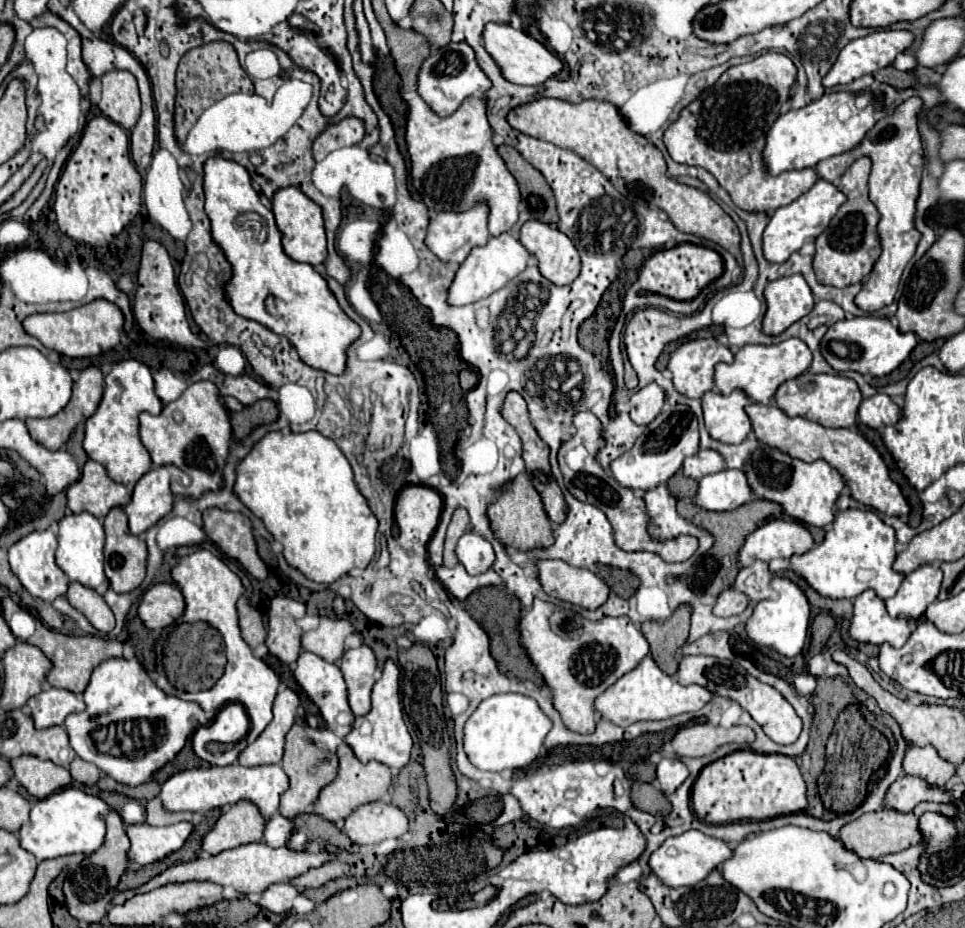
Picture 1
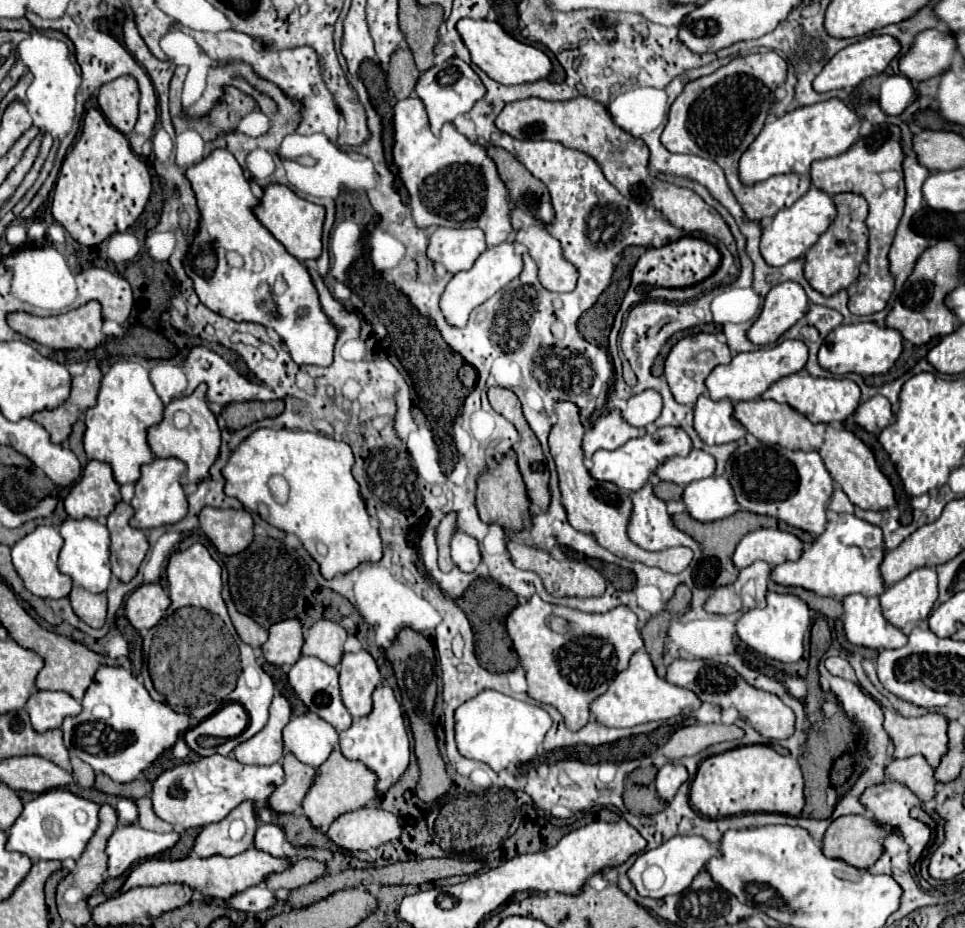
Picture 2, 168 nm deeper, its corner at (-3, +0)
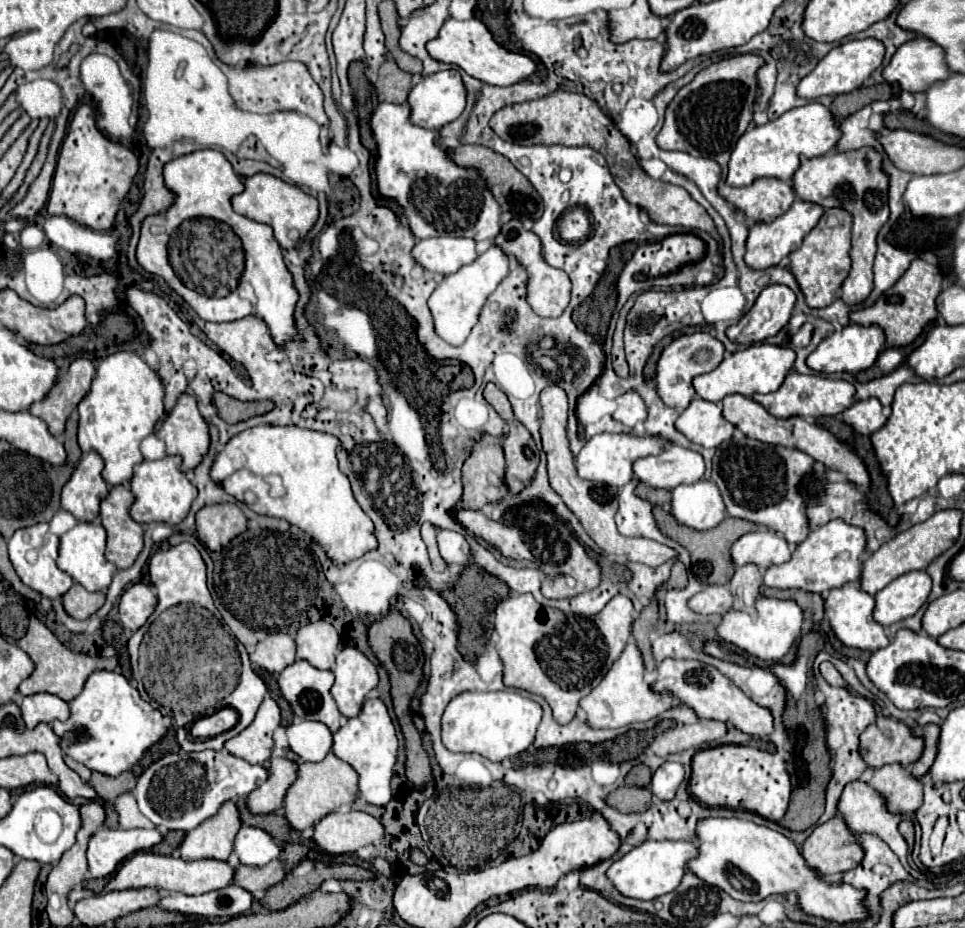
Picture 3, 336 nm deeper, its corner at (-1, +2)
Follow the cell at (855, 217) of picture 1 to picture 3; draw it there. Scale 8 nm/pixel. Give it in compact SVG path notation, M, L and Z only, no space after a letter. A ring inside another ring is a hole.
M828 209L818 225L804 237L802 245L790 253L788 269L794 273L804 297L806 305L812 309L828 307L834 301L834 293L840 289L846 273L850 271L850 227L852 217L844 209Z

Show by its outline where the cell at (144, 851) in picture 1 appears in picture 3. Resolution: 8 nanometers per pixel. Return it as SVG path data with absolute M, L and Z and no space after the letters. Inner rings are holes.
M98 829L88 841L88 871L92 877L112 875L118 865L138 853L148 851L162 841L156 829Z

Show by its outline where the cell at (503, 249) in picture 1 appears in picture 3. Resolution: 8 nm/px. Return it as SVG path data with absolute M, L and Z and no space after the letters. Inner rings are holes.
M492 245L486 253L482 253L474 263L458 269L452 275L446 275L428 299L428 307L434 317L434 329L438 337L442 337L450 345L462 345L470 335L472 327L476 325L488 295L500 285L500 281L506 275L508 275L508 257L496 245Z

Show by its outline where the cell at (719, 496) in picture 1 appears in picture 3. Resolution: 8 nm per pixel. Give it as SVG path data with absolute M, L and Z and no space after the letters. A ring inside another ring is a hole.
M712 481L678 485L672 491L670 507L672 517L680 525L686 525L696 531L708 531L726 517L724 501Z

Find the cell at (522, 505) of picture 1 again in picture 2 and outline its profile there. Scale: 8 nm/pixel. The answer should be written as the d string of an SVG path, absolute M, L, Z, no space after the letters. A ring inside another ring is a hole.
M510 451L508 455L504 455L504 459L496 465L494 471L486 471L478 479L476 507L478 507L480 519L484 523L496 523L502 529L510 529L510 531L526 531L528 527L532 527L530 499L528 499L528 491L524 487L524 479L520 475L514 451Z

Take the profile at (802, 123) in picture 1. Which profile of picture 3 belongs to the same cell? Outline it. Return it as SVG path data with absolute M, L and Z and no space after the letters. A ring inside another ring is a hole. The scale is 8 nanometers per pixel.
M808 103L804 107L790 109L774 121L768 121L760 127L748 127L748 131L738 139L732 151L726 183L732 187L744 187L760 177L776 177L780 181L790 181L802 159L812 159L834 151L840 135L842 133L834 121L834 115L824 105Z

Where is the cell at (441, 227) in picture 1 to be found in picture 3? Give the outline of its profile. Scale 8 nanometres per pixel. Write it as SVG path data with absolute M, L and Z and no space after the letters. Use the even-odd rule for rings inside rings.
M466 237L422 239L412 247L412 257L428 273L446 277L450 273L456 273L460 267L470 265L478 257L474 245L474 239Z

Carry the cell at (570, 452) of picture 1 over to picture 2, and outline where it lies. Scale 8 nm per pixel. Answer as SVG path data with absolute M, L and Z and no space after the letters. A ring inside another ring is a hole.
M562 401L556 405L558 423L550 431L550 453L556 463L556 471L560 477L560 491L562 491L562 503L568 513L568 521L574 529L592 533L602 547L606 547L610 553L628 559L628 561L640 561L650 567L660 567L668 573L680 573L684 571L692 561L692 549L690 547L670 547L664 551L646 551L630 541L628 537L628 523L632 517L632 499L628 491L616 487L614 483L604 483L598 479L592 479L590 471L584 465L584 451L582 451L582 439L584 439L584 425L580 421L580 409L570 403Z

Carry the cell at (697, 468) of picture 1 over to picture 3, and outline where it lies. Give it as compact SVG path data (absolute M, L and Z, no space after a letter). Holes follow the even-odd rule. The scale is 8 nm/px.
M666 445L662 453L634 461L634 475L648 487L674 489L682 483L700 481L704 475L704 459L696 451L680 445Z

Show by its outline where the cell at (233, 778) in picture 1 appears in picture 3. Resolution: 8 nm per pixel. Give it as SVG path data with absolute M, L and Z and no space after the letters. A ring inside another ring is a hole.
M226 749L200 751L200 753L168 753L142 771L132 789L140 811L162 829L190 831L208 817L216 815L220 805L228 799L246 797L268 777L262 765L250 765L240 757L230 755Z

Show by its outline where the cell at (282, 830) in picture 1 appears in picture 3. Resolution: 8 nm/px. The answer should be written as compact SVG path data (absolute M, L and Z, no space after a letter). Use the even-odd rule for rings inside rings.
M242 825L234 839L234 853L238 855L242 865L264 867L280 855L280 849L262 829Z

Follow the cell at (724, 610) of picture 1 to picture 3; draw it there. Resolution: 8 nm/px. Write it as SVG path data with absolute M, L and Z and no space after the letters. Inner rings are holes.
M708 585L700 593L690 597L688 607L700 615L712 615L712 613L724 615L732 609L732 601L734 597L726 585Z

